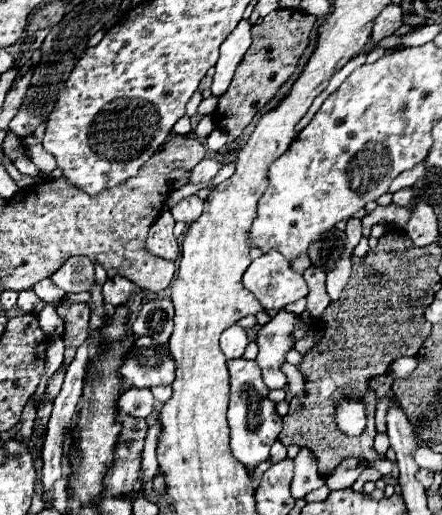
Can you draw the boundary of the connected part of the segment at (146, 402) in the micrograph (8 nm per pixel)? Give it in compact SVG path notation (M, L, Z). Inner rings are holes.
M128 389L118 397L118 409L132 417L148 417L152 413L154 397L150 389Z

